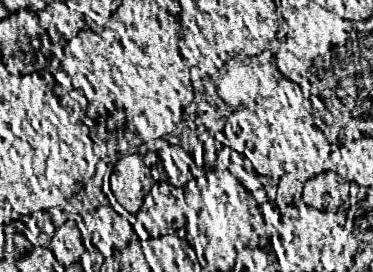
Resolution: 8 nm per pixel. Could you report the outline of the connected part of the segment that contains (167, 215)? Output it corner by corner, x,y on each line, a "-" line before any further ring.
153,183
151,191
147,193
141,209
135,213
135,215
128,216
133,231
137,235
136,238
143,241
148,238
161,237
161,235
171,235
175,233
182,240
185,239
185,217
183,211
181,211
181,205
177,201
177,197
173,195
173,187
169,183

